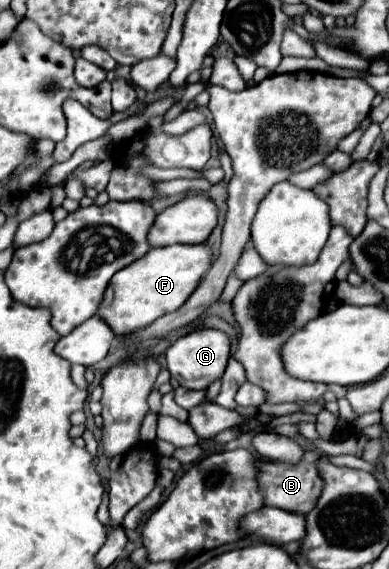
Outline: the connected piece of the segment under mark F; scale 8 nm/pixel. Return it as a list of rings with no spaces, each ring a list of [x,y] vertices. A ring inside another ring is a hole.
[[[206,243],[150,249],[142,259],[130,263],[112,277],[112,283],[108,285],[104,301],[96,315],[100,315],[116,335],[126,335],[134,329],[146,327],[158,317],[180,309],[210,267],[212,249]]]

